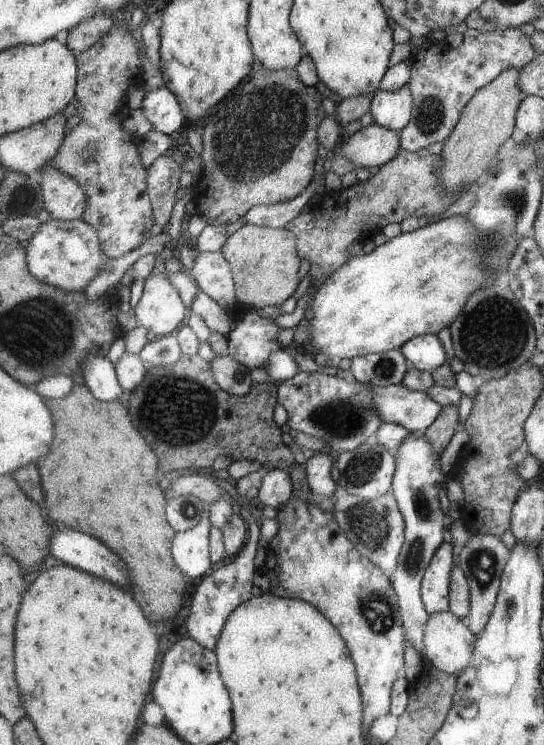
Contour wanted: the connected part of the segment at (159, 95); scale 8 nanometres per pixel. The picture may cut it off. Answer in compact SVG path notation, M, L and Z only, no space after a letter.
M167 87L144 91L139 109L157 132L171 135L177 126L183 124L183 110L179 100Z

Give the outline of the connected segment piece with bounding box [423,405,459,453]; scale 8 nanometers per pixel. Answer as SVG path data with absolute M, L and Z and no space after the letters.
M457 405L442 406L436 420L423 431L423 436L432 444L433 453L442 452L451 436L459 429L457 422Z

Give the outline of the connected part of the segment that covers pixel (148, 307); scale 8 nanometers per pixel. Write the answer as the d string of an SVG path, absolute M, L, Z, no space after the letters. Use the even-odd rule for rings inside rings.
M150 273L146 277L141 296L132 308L137 325L155 336L169 335L185 316L185 306L164 274Z

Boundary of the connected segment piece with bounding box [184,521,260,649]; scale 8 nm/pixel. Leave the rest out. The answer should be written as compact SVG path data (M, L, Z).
M250 521L247 527L247 543L242 546L234 560L225 565L216 565L211 574L205 576L195 591L191 594L189 613L184 622L187 638L198 642L202 647L213 649L229 613L252 595L251 580L256 569L253 567L253 556L256 551L257 541L260 539L260 526Z

